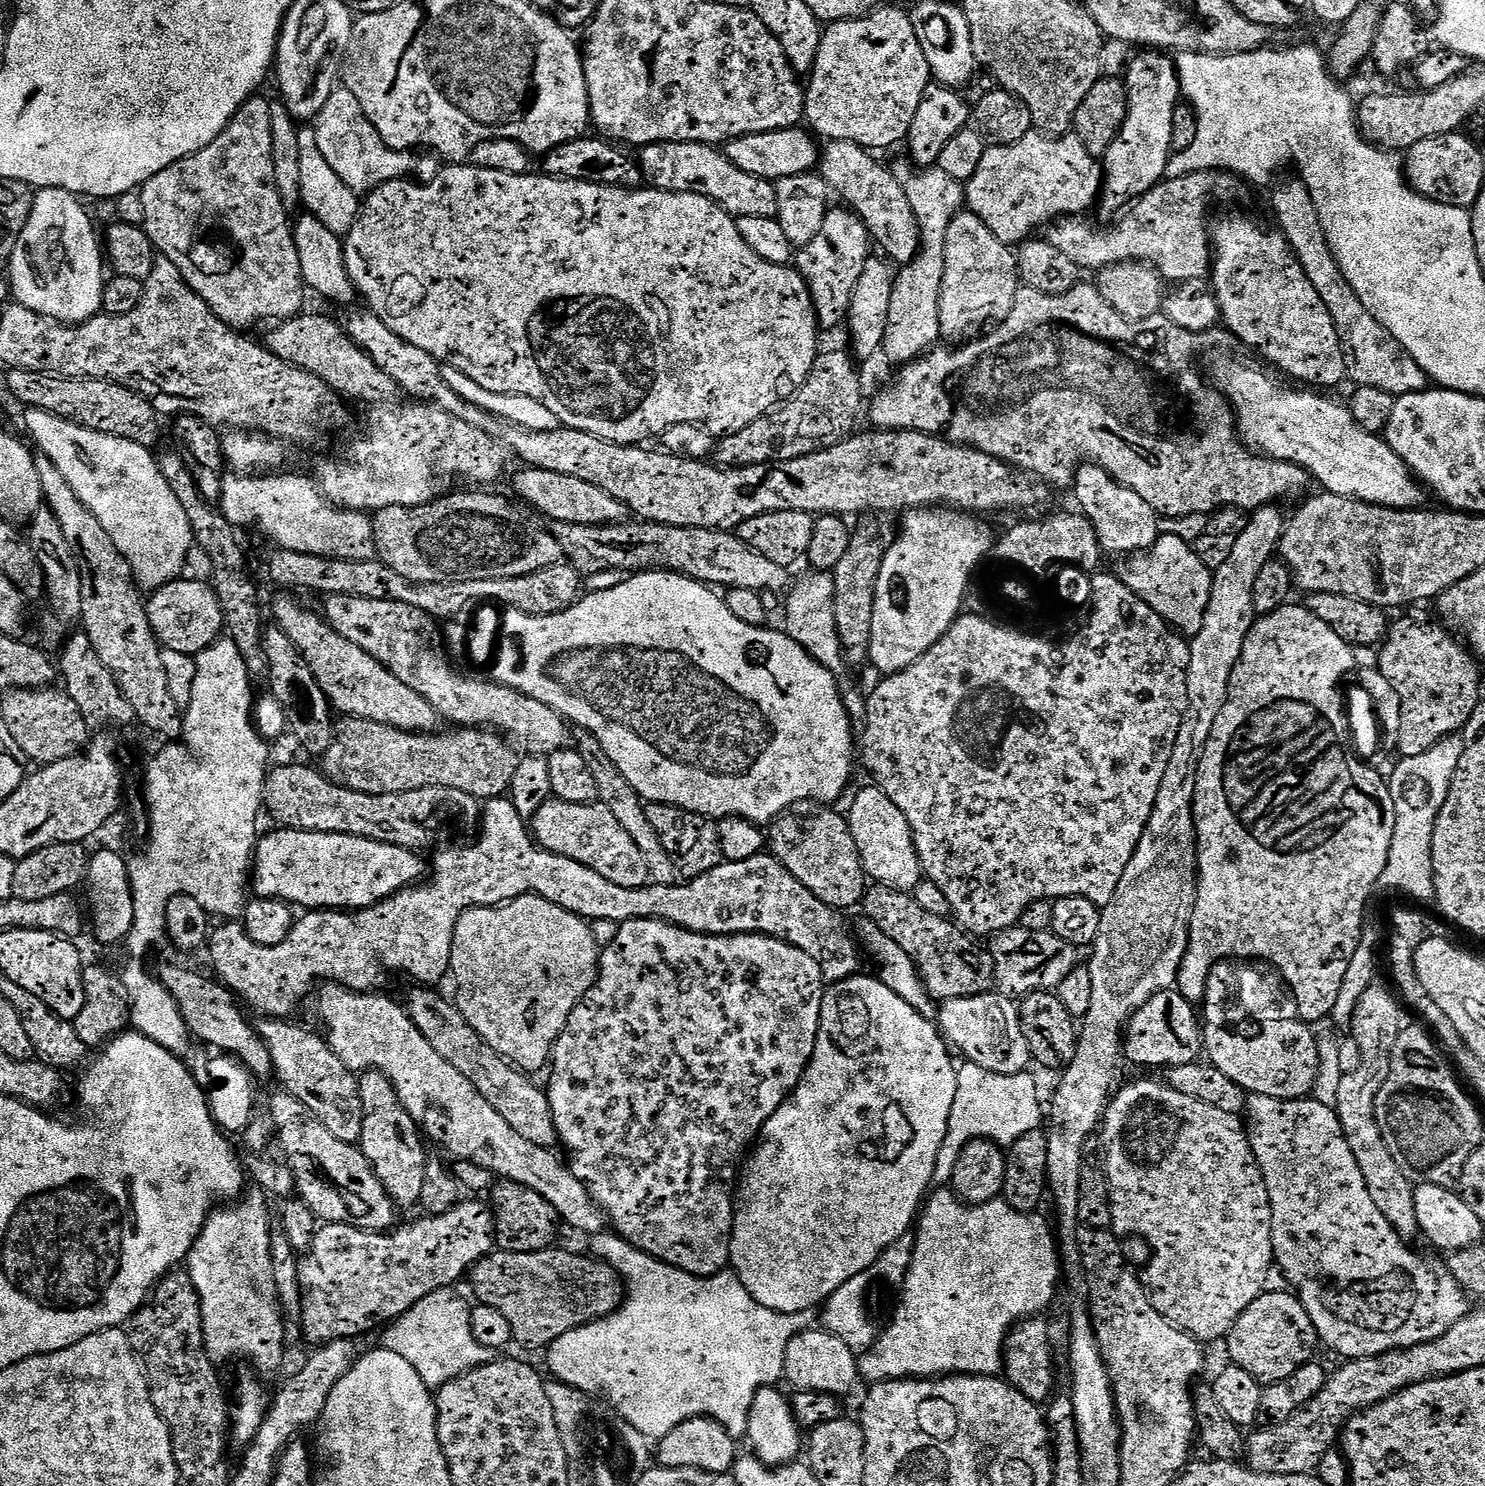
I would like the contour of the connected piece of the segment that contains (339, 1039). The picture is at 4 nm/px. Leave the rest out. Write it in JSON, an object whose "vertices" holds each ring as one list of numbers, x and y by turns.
{"vertices":[[324,982,319,985,316,996,316,1016,324,1023,323,1031,326,1033,328,1045,334,1050,334,1054,338,1054,338,1058,342,1058,342,1062,357,1074,362,1072,381,1072,386,1074,386,1078,394,1086,394,1090,398,1094,398,1098,402,1102,402,1106,416,1119,417,1125,423,1126,428,1132,452,1155,456,1160,469,1160,470,1162,478,1162,478,1166,486,1166,486,1170,490,1170,493,1177,499,1178,501,1181,509,1184,521,1184,530,1190,534,1190,538,1194,542,1194,542,1198,546,1198,546,1202,550,1202,554,1206,554,1210,560,1215,561,1221,565,1225,568,1224,572,1228,577,1228,580,1232,585,1232,589,1237,599,1232,605,1231,606,1217,600,1207,594,1202,594,1198,588,1193,588,1188,582,1182,578,1182,578,1178,572,1173,571,1167,563,1159,560,1160,557,1154,551,1148,543,1148,542,1146,534,1146,534,1142,526,1142,526,1138,522,1138,522,1134,518,1134,506,1123,506,1118,502,1118,502,1114,498,1114,498,1110,494,1110,494,1106,490,1106,490,1102,486,1102,486,1098,482,1098,482,1094,478,1094,478,1090,474,1090,474,1086,465,1078,460,1071,454,1070,454,1066,450,1066,450,1062,446,1062,446,1058,442,1058,442,1054,438,1054,438,1050,434,1050,434,1046,430,1046,430,1042,426,1042,426,1038,422,1038,422,1030,418,1030,418,1026,414,1026,414,1022,408,1017,405,1005,403,1003,395,1004,388,996,380,996,379,991,375,992,352,992,342,984,334,984]]}

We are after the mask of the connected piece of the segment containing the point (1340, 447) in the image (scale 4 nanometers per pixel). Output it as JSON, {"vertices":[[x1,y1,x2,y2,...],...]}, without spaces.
{"vertices":[[1220,360,1216,364,1215,387,1228,397,1228,403,1236,414,1236,427,1240,439,1257,453,1269,456,1272,460,1285,460,1297,464,1308,471,1309,476,1323,491,1338,494,1342,498,1354,498,1367,504,1377,504,1383,508,1416,510,1421,507,1426,496,1425,485,1416,479,1416,475,1402,462,1398,454,1389,446,1383,435,1368,433,1355,421,1348,406,1340,405,1336,400,1327,400,1327,395,1312,390,1295,392,1284,384,1279,384,1272,376,1267,376,1260,368,1251,368,1248,364,1239,364,1236,360]]}

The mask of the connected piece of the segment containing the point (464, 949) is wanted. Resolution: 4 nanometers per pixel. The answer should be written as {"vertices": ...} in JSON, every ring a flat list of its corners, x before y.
{"vertices":[[526,895,495,908,471,908,458,918,452,947,451,979,456,979,454,1003,490,1047,525,1074,536,1074,552,1059,552,1047,574,1006,592,988,598,971,596,936,589,921,554,906,540,896]]}

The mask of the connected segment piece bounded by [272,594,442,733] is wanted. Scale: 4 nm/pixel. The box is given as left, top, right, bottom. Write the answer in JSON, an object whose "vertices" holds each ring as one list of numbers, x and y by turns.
{"vertices":[[280,594,273,602,275,627,282,629,286,638,298,646,302,658,306,658,306,666,310,666,318,686,322,686,328,703,341,717,353,716,359,720,378,722,403,732,435,733,441,727,438,710,434,710,434,706,430,706,430,702,426,702,418,690,410,690,406,682,398,682,398,678,394,678,394,674,382,666,382,662,354,646,354,642,342,638,342,634,333,630,319,611,311,612,292,596,295,595]]}

